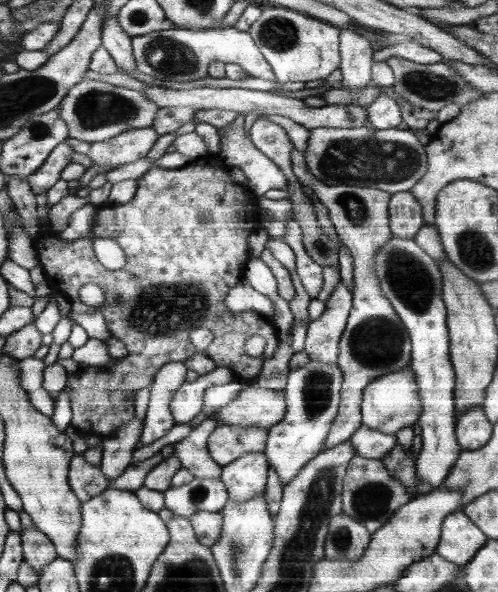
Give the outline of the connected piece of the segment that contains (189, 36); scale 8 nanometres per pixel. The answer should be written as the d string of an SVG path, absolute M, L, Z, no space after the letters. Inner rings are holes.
M235 27L207 29L169 29L132 38L132 53L136 70L161 81L190 82L208 76L211 62L220 60L225 64L239 64L251 77L263 78L275 82L272 66L265 60L248 31Z

